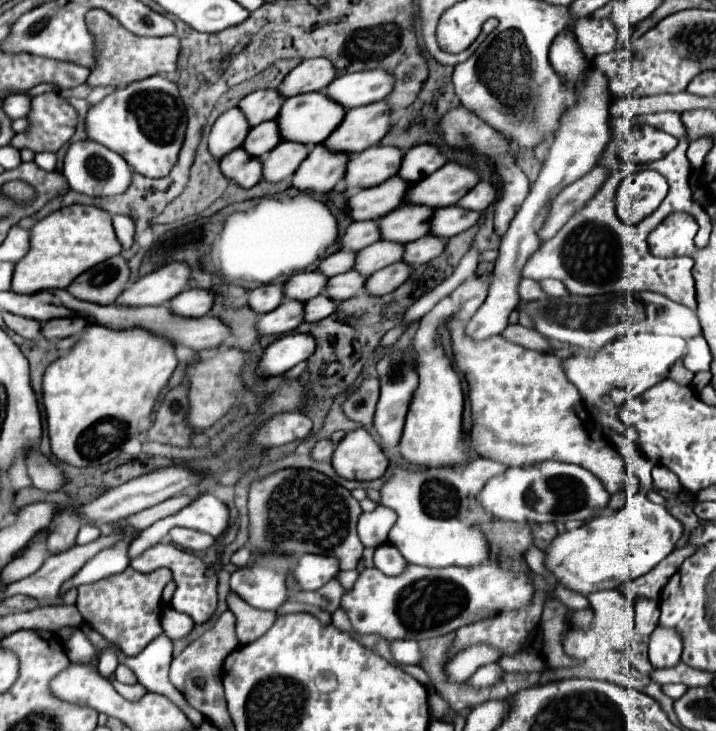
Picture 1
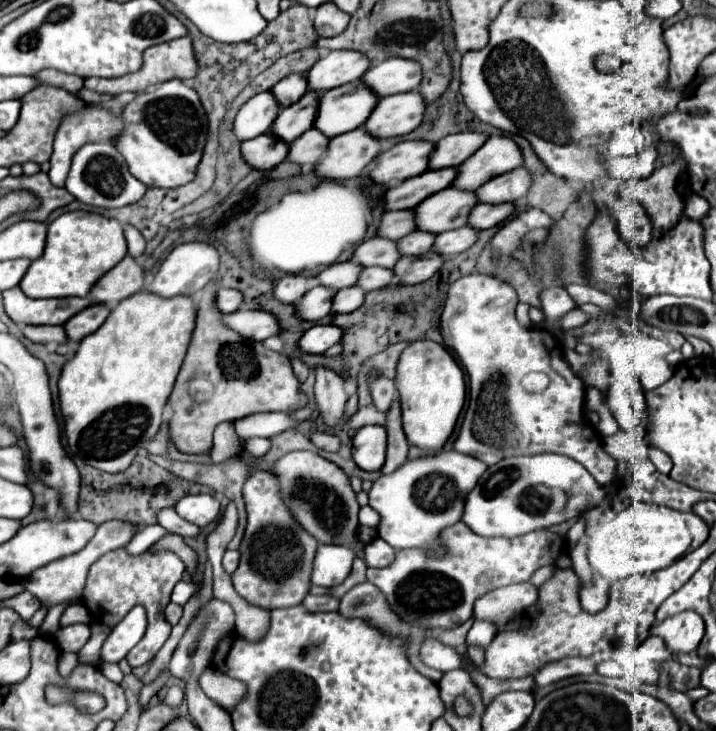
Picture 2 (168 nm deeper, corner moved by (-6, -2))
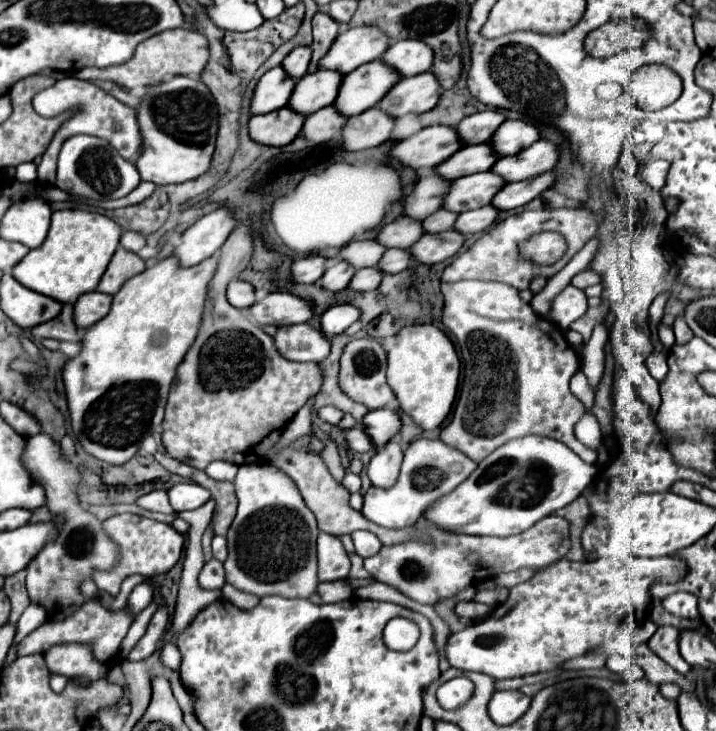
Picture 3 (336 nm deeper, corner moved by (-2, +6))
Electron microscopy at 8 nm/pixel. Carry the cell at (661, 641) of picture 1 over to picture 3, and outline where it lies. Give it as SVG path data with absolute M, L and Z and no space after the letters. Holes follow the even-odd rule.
M676 592L670 594L668 598L662 600L662 608L678 618L688 618L688 620L696 620L700 618L698 614L698 606L696 606L696 596L688 594L688 592Z

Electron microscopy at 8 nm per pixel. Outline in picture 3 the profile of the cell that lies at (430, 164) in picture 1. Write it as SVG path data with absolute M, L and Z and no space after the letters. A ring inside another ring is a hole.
M486 110L486 112L478 112L472 114L468 118L464 118L458 126L456 132L460 132L460 142L464 146L468 144L484 144L492 138L492 134L496 132L496 128L504 122L504 116L496 110Z

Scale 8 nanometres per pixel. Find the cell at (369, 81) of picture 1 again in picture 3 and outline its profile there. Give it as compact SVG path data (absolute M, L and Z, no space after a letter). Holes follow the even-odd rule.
M402 40L392 44L384 58L380 58L386 66L390 66L400 78L416 76L422 72L428 72L432 66L434 52L428 44L420 40Z

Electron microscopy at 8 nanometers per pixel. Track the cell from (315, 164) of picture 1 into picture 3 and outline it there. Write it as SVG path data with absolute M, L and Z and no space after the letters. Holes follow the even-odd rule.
M370 108L358 116L348 118L348 124L342 132L342 148L346 152L360 152L366 148L380 146L388 140L388 134L394 126L394 118L384 114L380 108Z

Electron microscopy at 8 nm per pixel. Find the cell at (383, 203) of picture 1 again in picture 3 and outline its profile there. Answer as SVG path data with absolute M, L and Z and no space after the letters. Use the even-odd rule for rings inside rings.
M476 144L476 146L464 146L452 160L444 160L444 164L436 166L436 174L444 176L446 180L456 180L460 176L476 174L490 170L496 162L496 154L492 152L490 144Z

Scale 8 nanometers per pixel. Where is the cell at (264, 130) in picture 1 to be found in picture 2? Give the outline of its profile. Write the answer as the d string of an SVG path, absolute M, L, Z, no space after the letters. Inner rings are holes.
M308 90L298 102L282 108L274 122L274 128L270 128L270 134L286 142L296 140L296 136L312 128L318 112L318 100L320 100L320 92Z

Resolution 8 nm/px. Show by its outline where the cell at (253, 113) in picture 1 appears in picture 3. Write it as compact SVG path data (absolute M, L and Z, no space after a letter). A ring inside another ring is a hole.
M308 46L292 50L292 52L284 58L284 62L282 62L284 72L288 72L288 76L294 76L296 80L302 78L302 76L306 76L308 66L310 66L310 56L312 56L312 50L310 50Z

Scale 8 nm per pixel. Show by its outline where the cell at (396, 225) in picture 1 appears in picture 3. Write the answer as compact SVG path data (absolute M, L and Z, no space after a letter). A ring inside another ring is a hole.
M478 172L472 176L456 178L444 194L442 208L450 212L468 212L490 204L492 196L504 186L504 180L492 172Z

